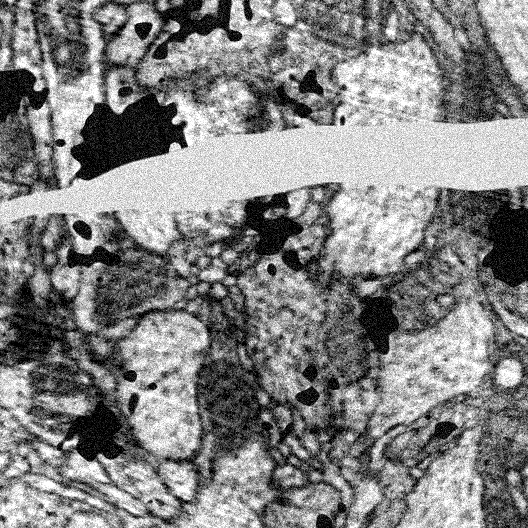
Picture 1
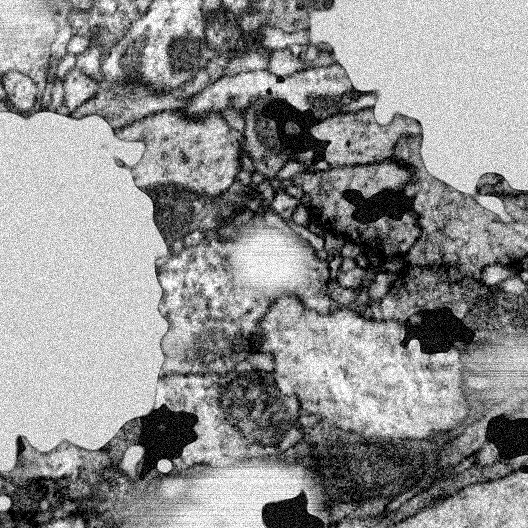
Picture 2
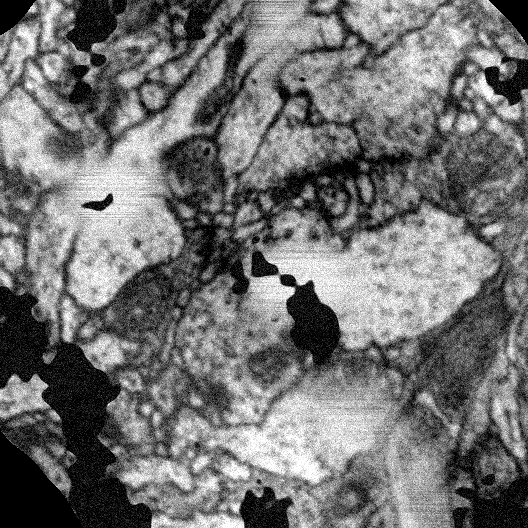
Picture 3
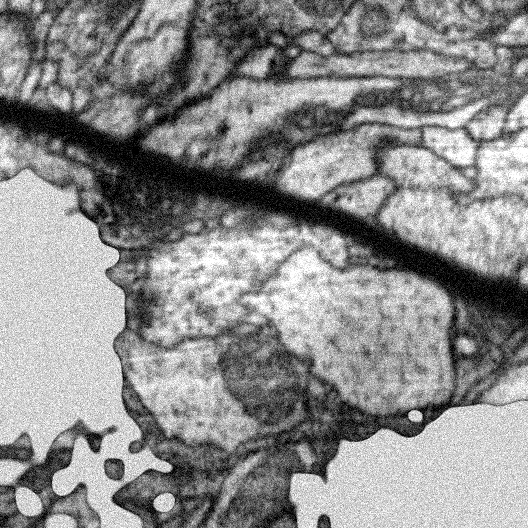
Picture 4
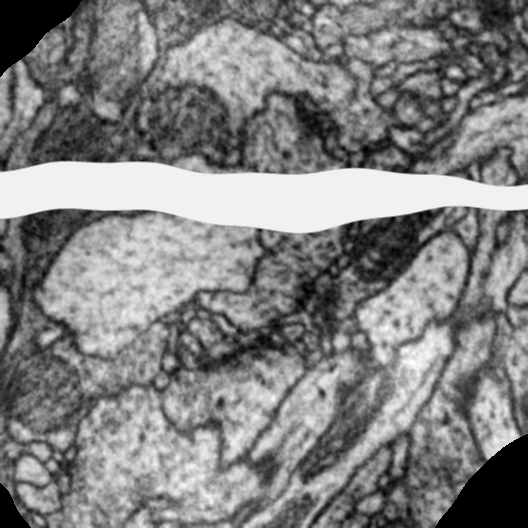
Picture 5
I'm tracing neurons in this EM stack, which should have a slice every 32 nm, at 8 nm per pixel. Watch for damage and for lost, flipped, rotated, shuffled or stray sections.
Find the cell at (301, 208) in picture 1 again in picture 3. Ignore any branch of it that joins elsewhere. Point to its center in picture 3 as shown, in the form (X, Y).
(337, 201)

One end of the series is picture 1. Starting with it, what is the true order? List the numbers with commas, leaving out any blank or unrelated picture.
1, 2, 3, 4, 5

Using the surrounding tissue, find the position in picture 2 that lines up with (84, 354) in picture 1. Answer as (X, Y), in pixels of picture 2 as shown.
(210, 80)

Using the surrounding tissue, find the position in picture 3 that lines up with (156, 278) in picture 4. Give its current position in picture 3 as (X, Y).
(195, 360)

